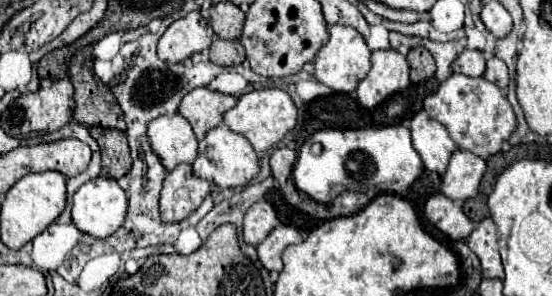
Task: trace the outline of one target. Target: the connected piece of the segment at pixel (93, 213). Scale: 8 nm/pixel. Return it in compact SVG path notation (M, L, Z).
M95 178L85 182L73 196L73 206L71 206L71 220L75 224L77 230L81 230L83 234L95 236L95 238L107 238L113 232L117 232L117 228L123 224L125 220L125 212L127 212L127 198L125 192L119 188L119 184L113 178Z

